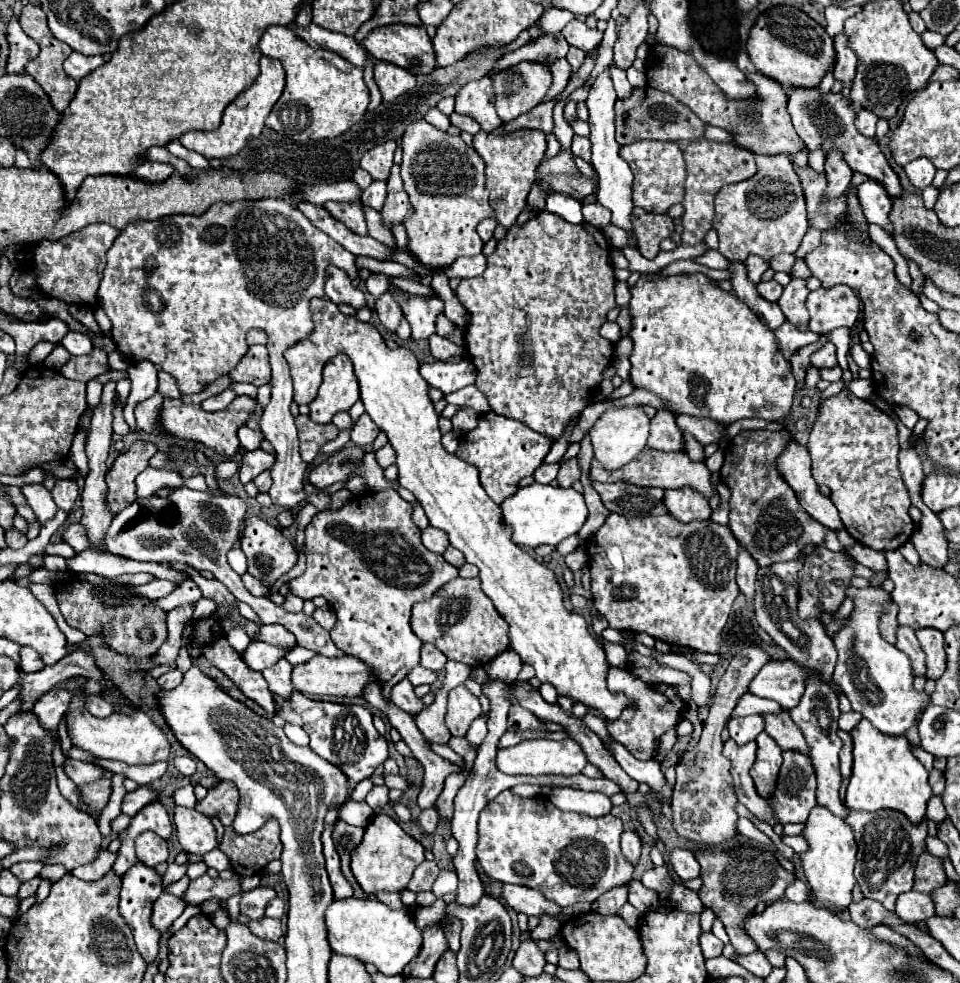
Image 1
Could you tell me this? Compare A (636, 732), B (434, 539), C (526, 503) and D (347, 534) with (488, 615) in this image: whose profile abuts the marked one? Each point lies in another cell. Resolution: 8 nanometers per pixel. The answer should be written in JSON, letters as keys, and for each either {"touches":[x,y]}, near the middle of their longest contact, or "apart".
{"A":"apart","B":"apart","C":"apart","D":{"touches":[424,600]}}

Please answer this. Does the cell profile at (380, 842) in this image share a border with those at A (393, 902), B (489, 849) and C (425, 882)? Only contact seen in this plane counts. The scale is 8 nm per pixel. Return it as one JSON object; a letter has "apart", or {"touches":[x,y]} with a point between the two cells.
{"A":{"touches":[387,890]},"B":"apart","C":{"touches":[413,873]}}

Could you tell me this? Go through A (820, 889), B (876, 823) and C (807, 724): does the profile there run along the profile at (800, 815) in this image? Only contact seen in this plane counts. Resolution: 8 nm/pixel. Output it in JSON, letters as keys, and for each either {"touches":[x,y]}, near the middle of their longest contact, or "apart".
{"A":{"touches":[809,813]},"B":"apart","C":{"touches":[816,778]}}

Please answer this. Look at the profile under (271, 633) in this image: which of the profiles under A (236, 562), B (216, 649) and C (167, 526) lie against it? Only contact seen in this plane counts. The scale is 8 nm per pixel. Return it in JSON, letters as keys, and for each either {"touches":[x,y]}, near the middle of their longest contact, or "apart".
{"A":"apart","B":"apart","C":{"touches":[284,627]}}

